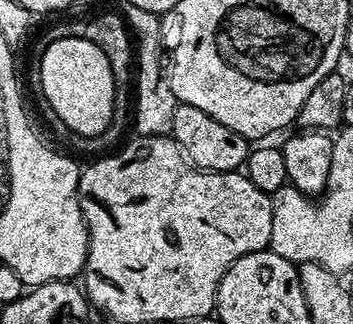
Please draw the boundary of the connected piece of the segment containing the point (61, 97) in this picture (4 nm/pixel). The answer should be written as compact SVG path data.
M53 38L41 58L41 90L53 114L69 130L91 140L101 134L115 113L117 83L113 80L113 63L109 56L82 38Z

